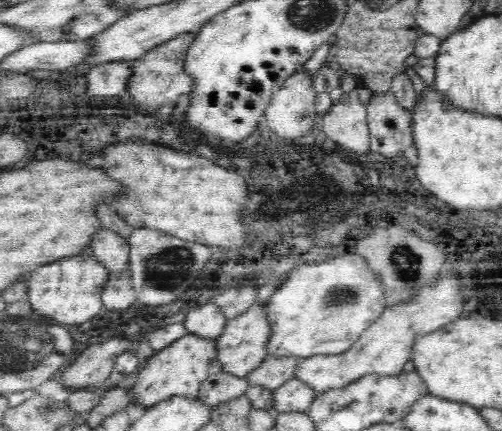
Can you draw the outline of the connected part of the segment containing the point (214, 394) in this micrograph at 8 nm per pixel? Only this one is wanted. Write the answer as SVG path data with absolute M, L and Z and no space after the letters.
M213 370L207 380L202 382L198 392L200 398L210 405L220 405L230 398L245 394L250 386L249 380L230 372Z

